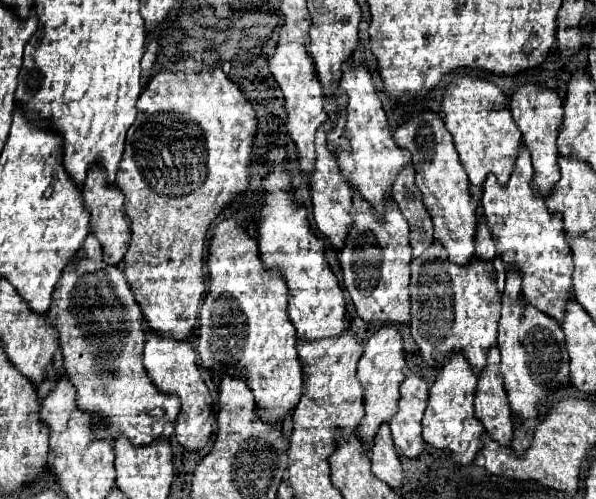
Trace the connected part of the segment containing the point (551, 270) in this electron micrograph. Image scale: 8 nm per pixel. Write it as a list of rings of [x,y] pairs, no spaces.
[[[521,143],[507,185],[499,187],[495,175],[487,175],[481,197],[483,213],[487,217],[487,225],[495,237],[495,247],[503,263],[517,265],[523,271],[525,301],[561,323],[565,301],[573,291],[571,283],[573,257],[567,243],[567,233],[563,229],[563,215],[547,211],[545,199],[541,199],[541,195],[533,189],[531,181],[533,181],[531,157],[527,145]]]

